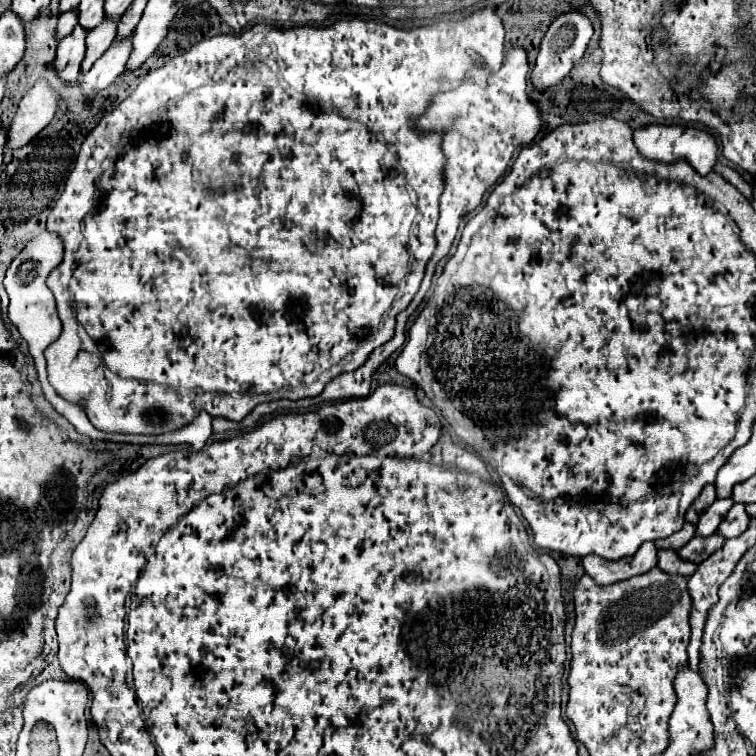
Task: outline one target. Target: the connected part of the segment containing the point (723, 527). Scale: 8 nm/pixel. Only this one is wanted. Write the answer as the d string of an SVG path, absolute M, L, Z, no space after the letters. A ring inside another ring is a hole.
M735 503L735 505L729 509L727 517L721 521L717 533L727 535L727 539L729 539L729 537L737 537L737 535L741 535L741 533L749 527L749 521L751 521L751 517L749 517L749 513L745 511L745 505L743 505L743 503Z

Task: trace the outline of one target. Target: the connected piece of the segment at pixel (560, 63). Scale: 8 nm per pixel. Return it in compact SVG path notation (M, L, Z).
M569 11L569 13L559 15L549 25L549 31L543 37L535 69L531 73L533 83L537 87L551 87L557 81L561 81L571 71L571 67L575 65L575 61L579 61L583 57L583 53L585 53L591 37L593 37L593 25L591 25L591 21L589 21L589 17L585 13L581 13L581 11Z

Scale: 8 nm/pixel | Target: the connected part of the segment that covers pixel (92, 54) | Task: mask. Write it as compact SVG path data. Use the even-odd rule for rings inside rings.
M107 17L103 19L95 29L89 31L87 35L87 53L85 59L81 63L81 71L89 71L89 67L101 57L101 53L105 53L105 47L109 47L109 43L113 43L117 35L117 19Z

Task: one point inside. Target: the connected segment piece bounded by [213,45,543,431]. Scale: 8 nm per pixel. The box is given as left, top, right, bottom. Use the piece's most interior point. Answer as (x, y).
(481, 126)

